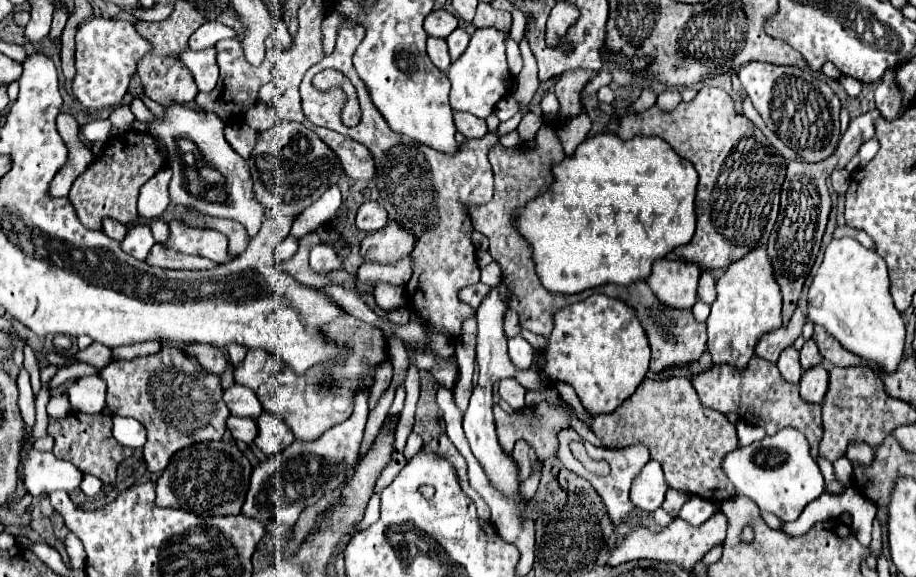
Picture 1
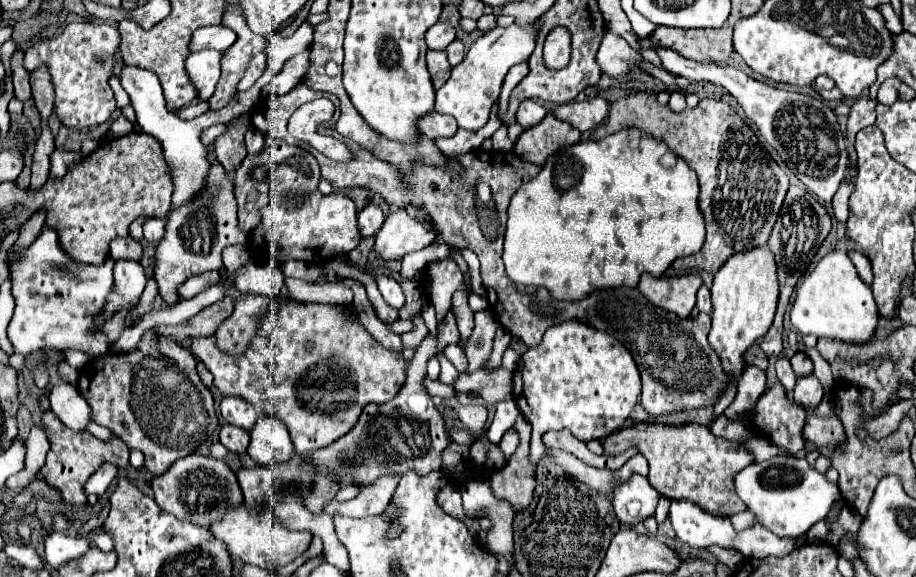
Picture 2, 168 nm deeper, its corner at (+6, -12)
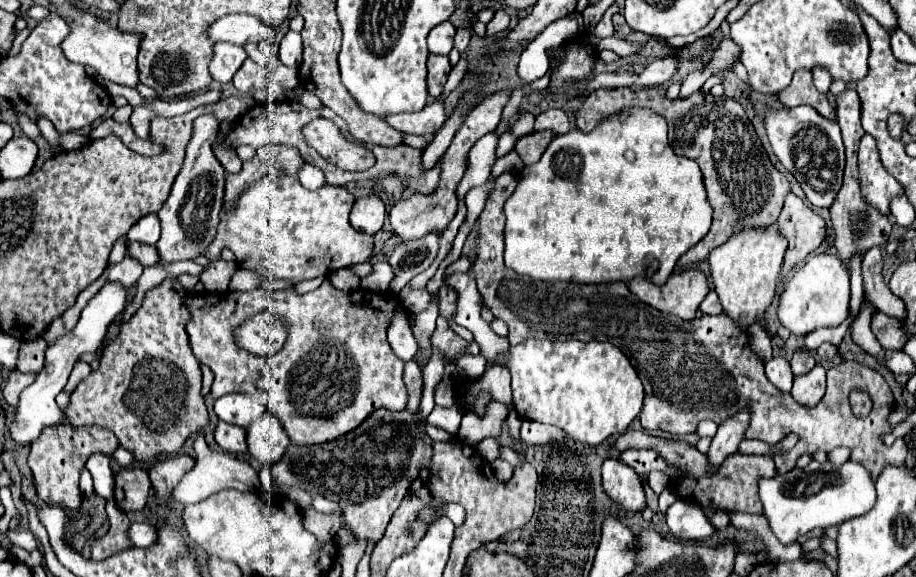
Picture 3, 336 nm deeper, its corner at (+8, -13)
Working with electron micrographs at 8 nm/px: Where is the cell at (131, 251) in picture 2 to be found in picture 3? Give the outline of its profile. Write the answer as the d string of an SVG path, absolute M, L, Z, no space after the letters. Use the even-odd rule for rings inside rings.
M131 242L131 246L129 246L129 254L131 254L131 258L139 260L143 266L153 266L153 264L159 262L157 248L155 248L155 246L149 246L149 244Z

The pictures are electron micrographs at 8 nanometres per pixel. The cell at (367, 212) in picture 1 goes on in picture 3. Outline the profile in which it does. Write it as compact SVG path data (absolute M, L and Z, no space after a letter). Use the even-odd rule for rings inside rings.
M379 196L357 198L351 210L351 226L365 234L375 234L383 228L385 222L385 204Z

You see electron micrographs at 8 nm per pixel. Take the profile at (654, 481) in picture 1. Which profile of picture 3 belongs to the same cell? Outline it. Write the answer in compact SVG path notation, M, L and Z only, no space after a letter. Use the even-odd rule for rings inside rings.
M619 460L603 462L603 488L625 512L637 512L645 508L645 492L637 472Z

